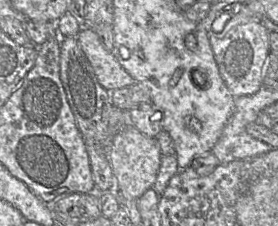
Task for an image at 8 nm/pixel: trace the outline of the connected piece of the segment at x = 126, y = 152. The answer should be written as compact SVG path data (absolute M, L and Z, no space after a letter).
M127 126L115 134L109 145L105 145L106 155L113 170L117 188L128 198L137 200L148 189L153 188L161 162L160 147L154 137L148 137L134 126Z

